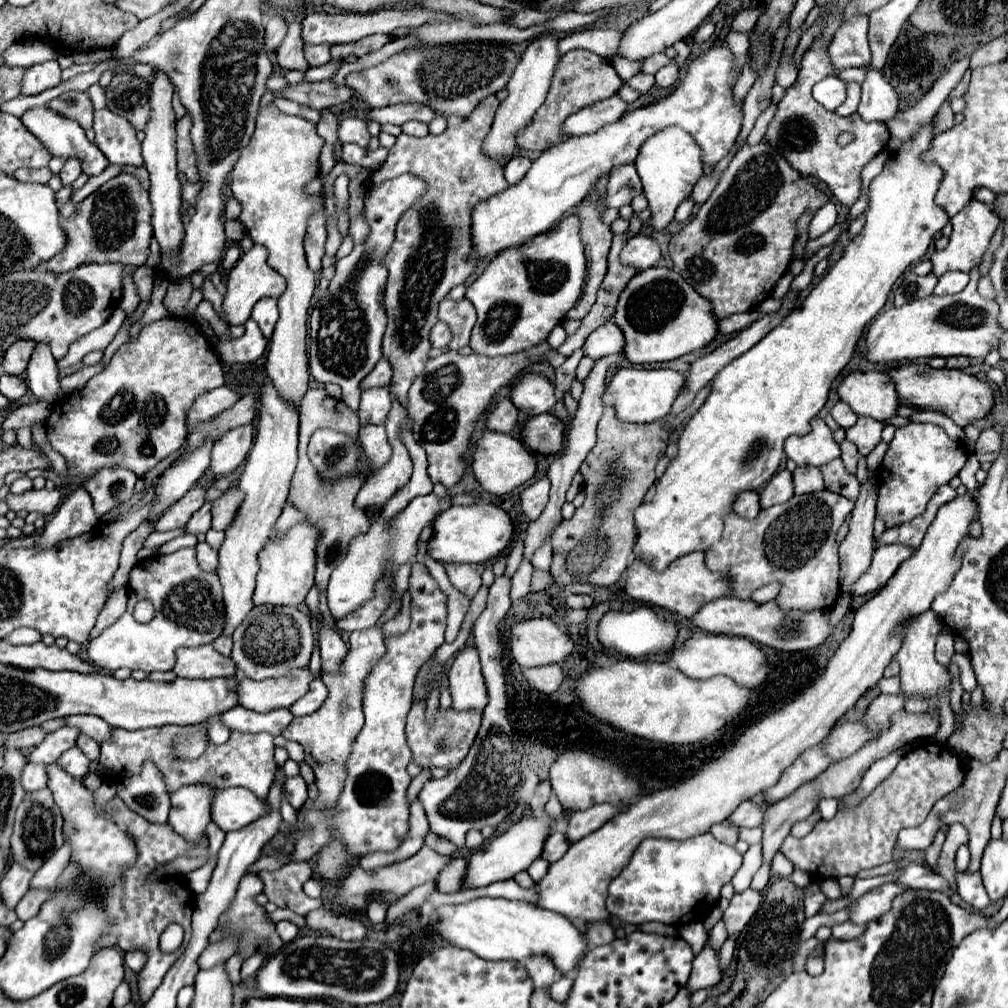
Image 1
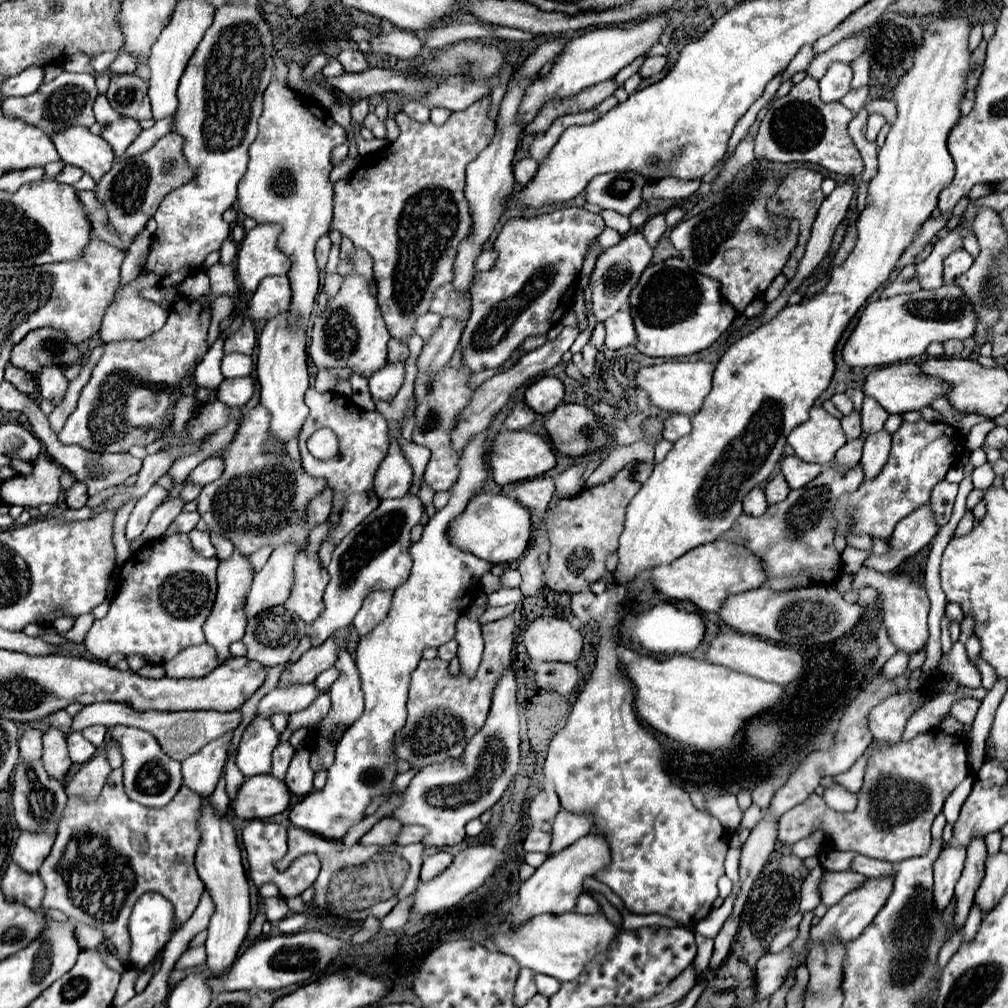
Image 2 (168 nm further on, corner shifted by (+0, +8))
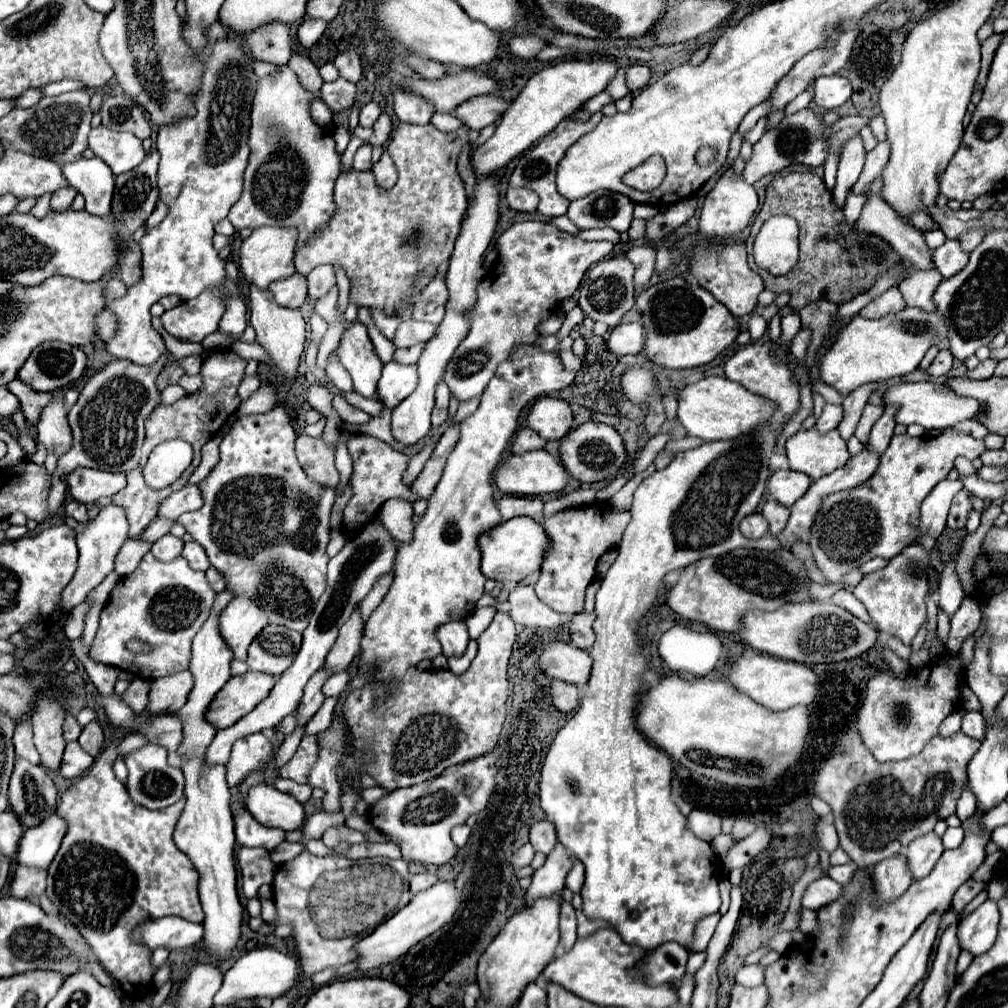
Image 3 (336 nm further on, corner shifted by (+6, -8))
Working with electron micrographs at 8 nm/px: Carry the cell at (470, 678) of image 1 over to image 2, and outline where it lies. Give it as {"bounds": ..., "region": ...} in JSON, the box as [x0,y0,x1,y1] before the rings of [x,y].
{"bounds":[455,616,483,676],"region":[[[459,616],[455,640],[459,642],[457,656],[461,660],[461,670],[467,676],[473,676],[477,672],[481,656],[483,656],[483,638],[481,638],[479,622],[471,620],[467,616]]]}

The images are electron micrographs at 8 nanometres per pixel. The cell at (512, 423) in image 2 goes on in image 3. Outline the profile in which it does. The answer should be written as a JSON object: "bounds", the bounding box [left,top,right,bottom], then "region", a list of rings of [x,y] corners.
{"bounds":[511,428,545,454],"region":[[[521,428],[517,430],[515,438],[513,438],[513,444],[511,444],[511,452],[513,454],[523,454],[523,452],[529,452],[529,450],[539,450],[545,446],[545,440],[531,428]]]}

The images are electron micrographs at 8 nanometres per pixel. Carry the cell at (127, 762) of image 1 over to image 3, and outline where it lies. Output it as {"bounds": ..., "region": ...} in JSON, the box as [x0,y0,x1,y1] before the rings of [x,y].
{"bounds":[227,734,271,786],"region":[[[251,734],[233,744],[233,752],[227,764],[227,784],[239,786],[249,774],[261,772],[271,758],[271,740],[263,734]]]}

